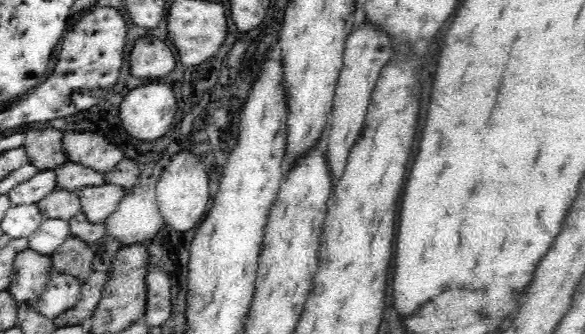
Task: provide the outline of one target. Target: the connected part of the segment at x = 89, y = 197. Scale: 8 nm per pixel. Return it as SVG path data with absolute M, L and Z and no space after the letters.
M103 184L98 187L84 187L78 189L81 210L92 223L104 223L106 218L116 212L118 204L126 194L126 187Z

